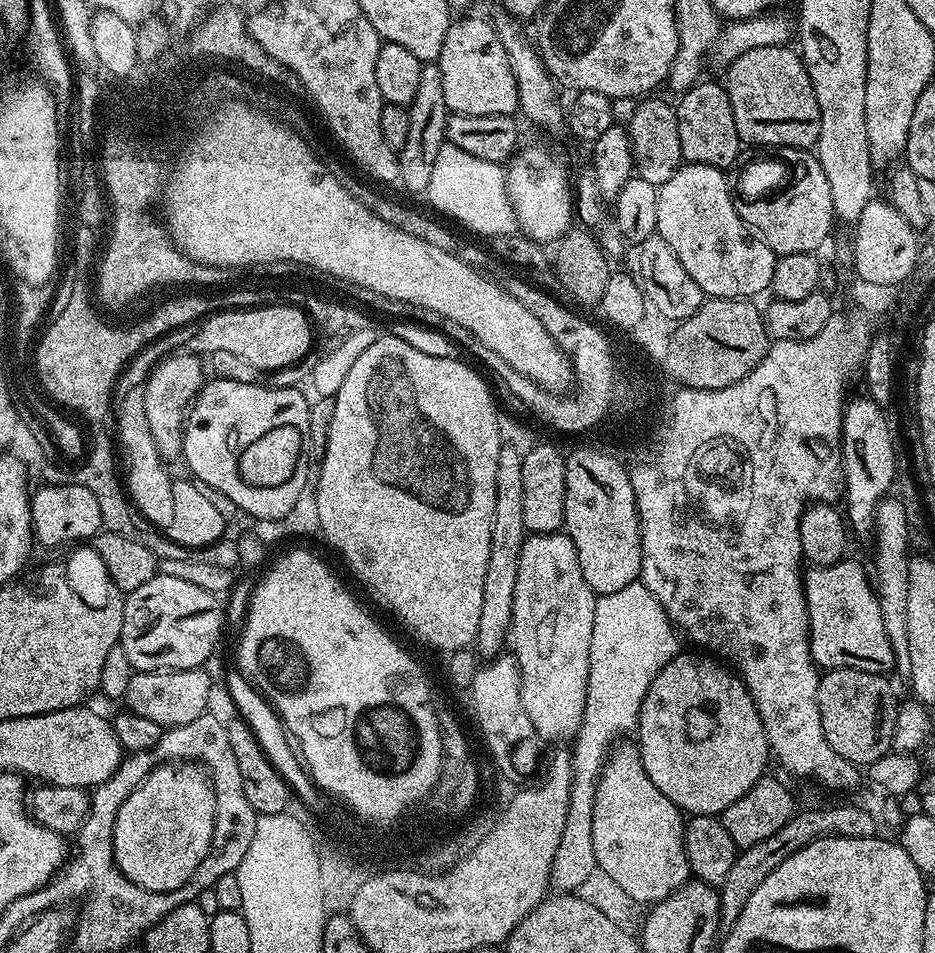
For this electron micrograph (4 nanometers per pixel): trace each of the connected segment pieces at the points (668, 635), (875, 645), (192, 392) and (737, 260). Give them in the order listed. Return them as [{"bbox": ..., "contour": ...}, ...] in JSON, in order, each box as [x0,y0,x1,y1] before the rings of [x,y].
[{"bbox":[552,582,681,884],"contour":[[[639,582],[625,586],[622,590],[614,590],[614,594],[599,597],[594,606],[594,634],[590,634],[590,670],[586,682],[586,706],[582,714],[580,729],[576,731],[570,744],[572,754],[572,785],[570,786],[570,802],[566,810],[566,824],[562,826],[562,838],[558,842],[558,850],[552,863],[553,873],[565,872],[572,884],[580,884],[591,872],[597,871],[594,858],[594,834],[592,833],[592,814],[594,812],[594,794],[596,780],[604,768],[610,749],[621,739],[623,732],[637,727],[640,722],[640,707],[646,698],[646,690],[650,690],[650,682],[658,678],[658,674],[675,656],[681,655],[681,633],[676,625],[668,621],[667,614],[660,603]]]},{"bbox":[802,558,895,673],"contour":[[[845,558],[837,564],[809,567],[802,579],[808,607],[808,645],[816,667],[821,670],[853,668],[891,673],[895,662],[894,650],[886,636],[879,598],[869,569],[864,569],[856,560]]]},{"bbox":[144,350,206,461],"contour":[[[180,350],[164,357],[144,382],[144,409],[146,423],[150,425],[150,434],[154,434],[154,446],[165,461],[179,457],[184,451],[184,421],[188,419],[188,410],[193,400],[206,383],[201,357],[188,350]]]},{"bbox":[656,163,777,300],"contour":[[[681,163],[680,169],[666,183],[659,185],[656,197],[656,232],[666,242],[666,246],[674,250],[678,262],[686,266],[686,274],[698,282],[705,297],[721,300],[756,298],[759,292],[767,293],[771,289],[777,255],[750,231],[738,210],[734,210],[730,180],[721,169],[705,164]]]}]

